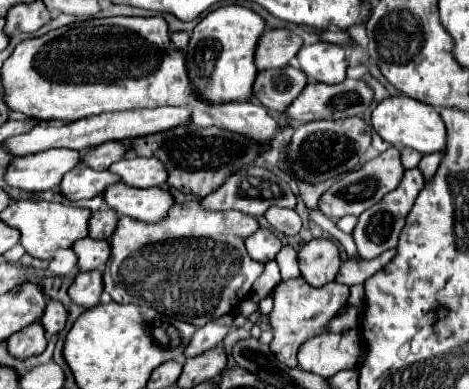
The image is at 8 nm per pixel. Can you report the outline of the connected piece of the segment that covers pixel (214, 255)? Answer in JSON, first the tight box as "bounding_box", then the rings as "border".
{"bounding_box":[102,198,264,328],"border":[[[196,198],[182,204],[174,204],[168,210],[166,218],[162,218],[156,224],[144,224],[120,216],[110,240],[112,254],[106,262],[102,276],[104,290],[118,304],[154,306],[160,308],[160,312],[170,318],[184,320],[200,328],[210,320],[230,314],[234,306],[238,306],[246,298],[246,292],[250,292],[252,282],[264,272],[264,264],[252,260],[244,246],[244,240],[256,230],[258,230],[256,218],[238,210],[208,212],[200,206]]]}

